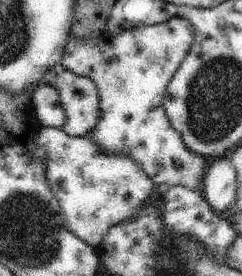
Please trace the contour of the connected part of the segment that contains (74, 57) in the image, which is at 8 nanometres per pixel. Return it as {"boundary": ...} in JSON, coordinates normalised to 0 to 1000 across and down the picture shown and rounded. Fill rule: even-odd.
{"boundary":[[[719,58],[690,80],[562,98],[475,130],[314,138],[289,120],[252,232],[326,275],[368,279],[413,348],[413,431],[376,500],[442,558],[512,558],[558,576],[640,674],[760,674],[831,692],[868,591],[785,554],[740,475],[711,460],[669,362],[690,308],[769,207],[802,141],[793,87]]]}

